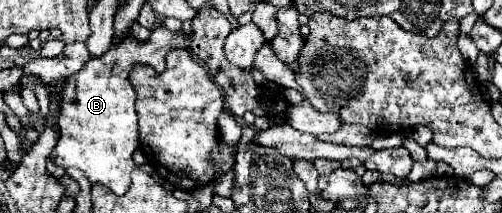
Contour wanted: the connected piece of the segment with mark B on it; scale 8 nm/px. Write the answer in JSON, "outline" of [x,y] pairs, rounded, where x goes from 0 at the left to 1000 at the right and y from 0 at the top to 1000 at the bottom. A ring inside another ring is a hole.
{"outline":[[[309,131],[289,197],[253,169],[237,216],[217,225],[201,282],[177,282],[153,347],[133,366],[125,413],[122,469],[122,545],[118,545],[118,610],[122,638],[114,657],[106,714],[106,770],[118,789],[157,789],[181,864],[205,864],[225,911],[245,920],[261,864],[261,808],[269,798],[265,714],[277,695],[277,620],[273,620],[273,535],[269,535],[269,423],[257,394],[257,338],[269,300],[297,300],[313,338],[329,329],[329,254],[353,225],[376,225],[384,178],[369,150],[345,150],[333,131]]]}

